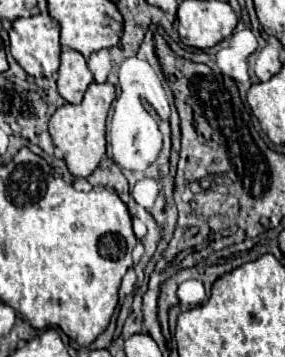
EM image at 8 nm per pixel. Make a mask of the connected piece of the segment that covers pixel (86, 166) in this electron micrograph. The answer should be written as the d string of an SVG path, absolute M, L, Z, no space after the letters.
M92 82L80 104L64 104L52 114L50 136L52 136L54 146L64 152L64 162L72 176L86 178L100 164L100 160L106 152L106 140L104 140L106 116L108 116L108 110L110 110L110 104L114 98L116 98L116 94L114 94L114 86L110 82L104 82L104 84Z

